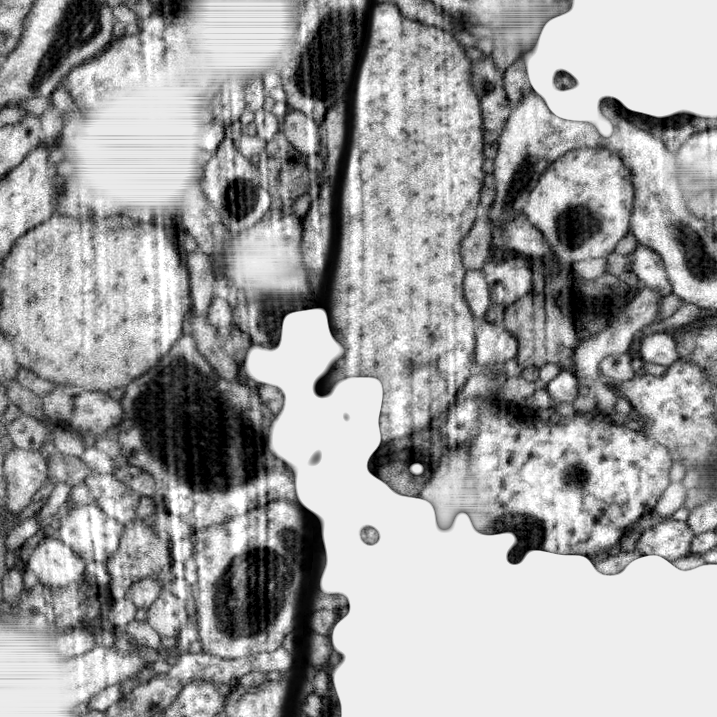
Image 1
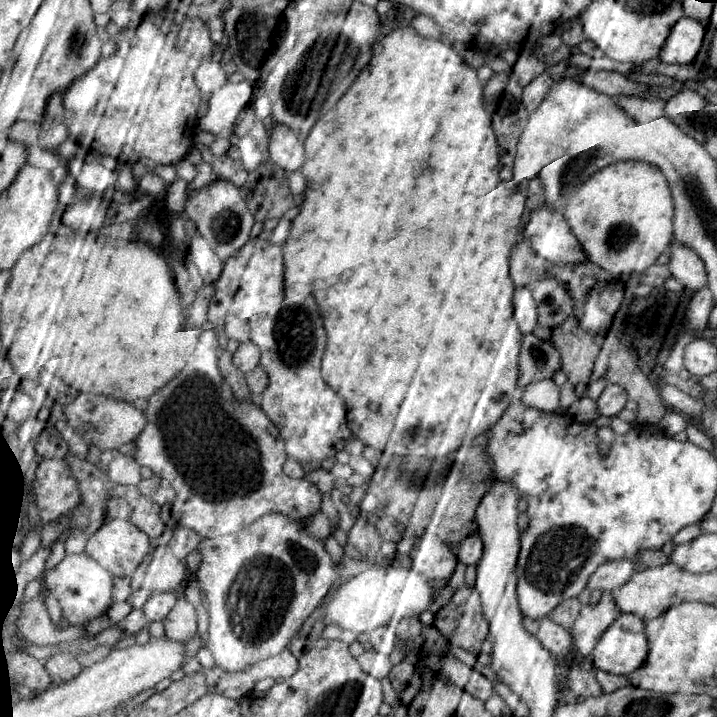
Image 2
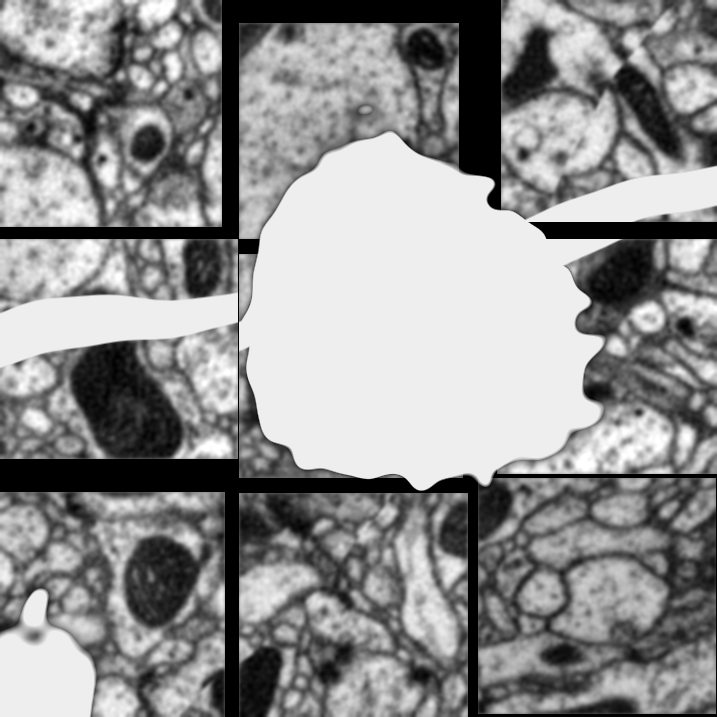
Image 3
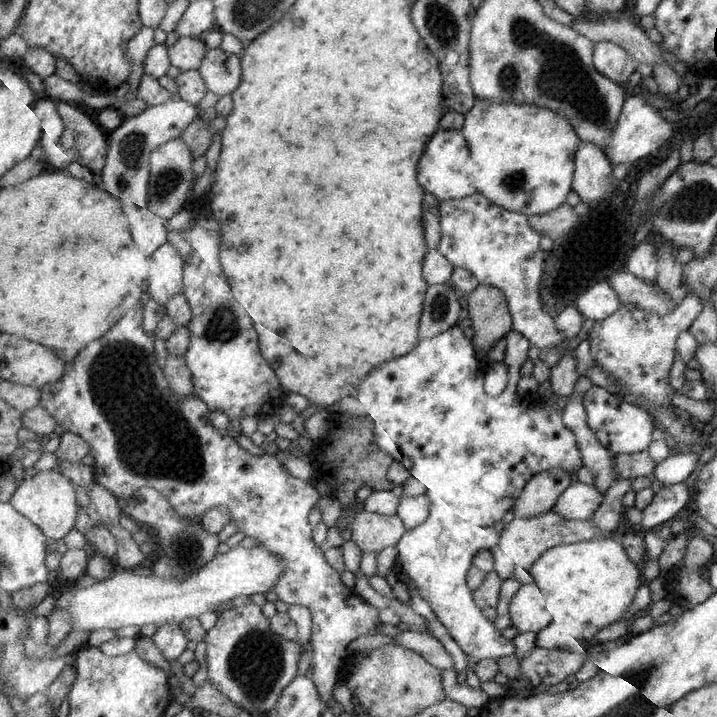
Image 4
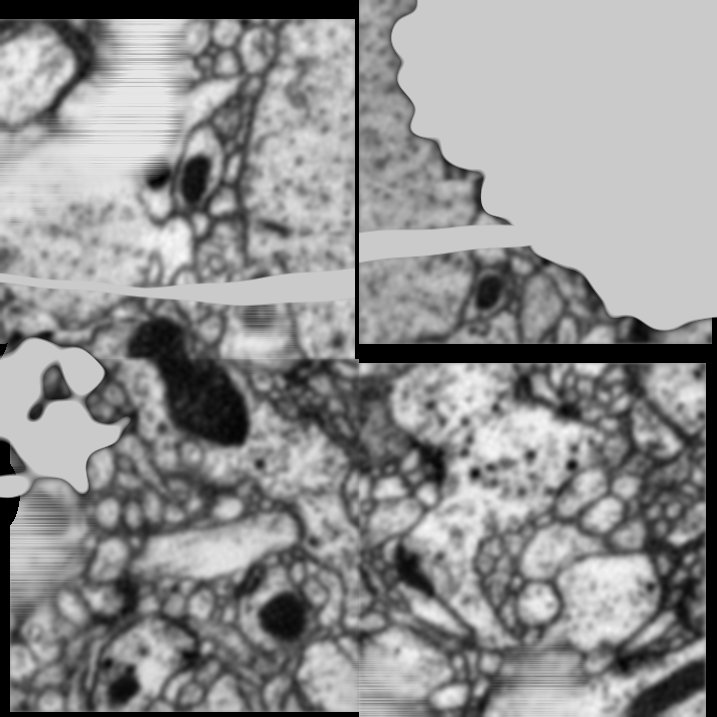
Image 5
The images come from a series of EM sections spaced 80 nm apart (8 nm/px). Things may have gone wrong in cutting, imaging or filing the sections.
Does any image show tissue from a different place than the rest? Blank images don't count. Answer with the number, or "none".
none

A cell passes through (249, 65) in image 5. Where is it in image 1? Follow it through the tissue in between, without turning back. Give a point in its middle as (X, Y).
(305, 132)

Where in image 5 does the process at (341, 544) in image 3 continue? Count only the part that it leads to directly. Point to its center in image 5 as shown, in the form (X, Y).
(392, 519)

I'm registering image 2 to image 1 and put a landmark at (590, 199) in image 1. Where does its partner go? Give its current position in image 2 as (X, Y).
(635, 209)

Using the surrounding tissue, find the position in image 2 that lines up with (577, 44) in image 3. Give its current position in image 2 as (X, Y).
(612, 126)

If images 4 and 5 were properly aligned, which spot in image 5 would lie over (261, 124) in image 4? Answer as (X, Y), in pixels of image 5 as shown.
(297, 104)

